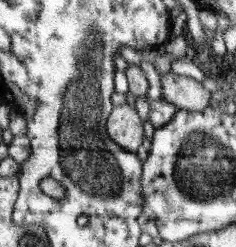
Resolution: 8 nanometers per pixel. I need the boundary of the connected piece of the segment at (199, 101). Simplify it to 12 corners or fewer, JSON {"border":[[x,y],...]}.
{"border":[[167,72],[162,98],[200,111],[211,95],[193,78]]}

